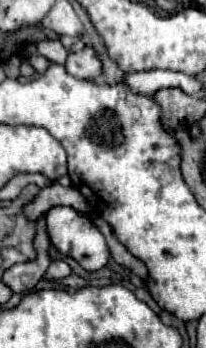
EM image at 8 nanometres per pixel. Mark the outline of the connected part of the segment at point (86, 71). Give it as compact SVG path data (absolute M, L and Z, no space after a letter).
M87 45L83 51L69 53L65 69L73 77L87 79L87 81L103 75L103 63L101 63L101 59L97 57L97 51L91 45Z

